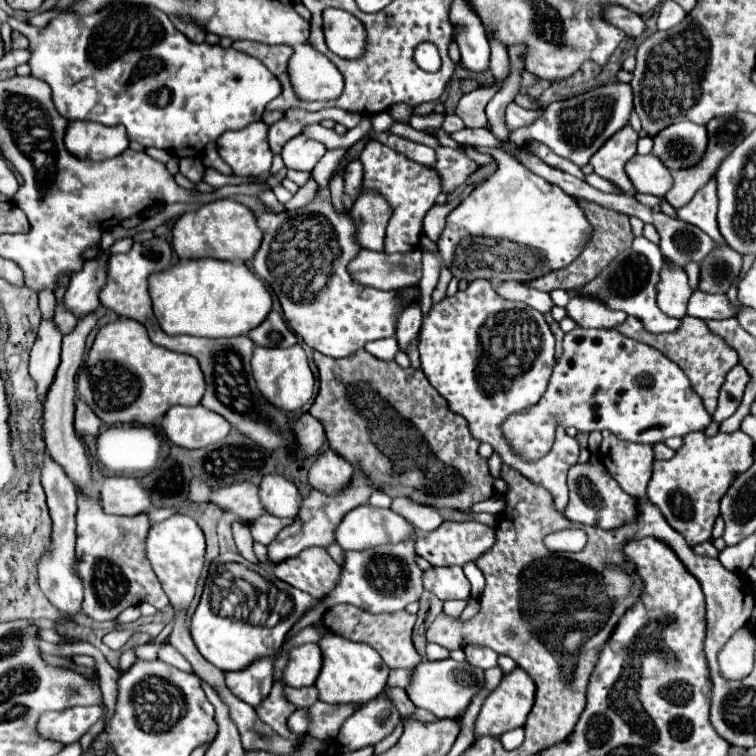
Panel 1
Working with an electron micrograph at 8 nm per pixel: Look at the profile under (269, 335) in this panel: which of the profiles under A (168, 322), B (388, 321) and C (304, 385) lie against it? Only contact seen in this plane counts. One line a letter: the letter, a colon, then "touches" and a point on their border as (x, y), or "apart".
A: touches (260, 323)
B: touches (289, 328)
C: touches (277, 347)

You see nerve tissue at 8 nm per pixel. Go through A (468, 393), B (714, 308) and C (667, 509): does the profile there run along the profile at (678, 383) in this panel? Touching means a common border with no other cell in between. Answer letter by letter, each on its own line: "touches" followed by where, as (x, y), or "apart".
A: touches (521, 410)
B: apart
C: touches (693, 432)

